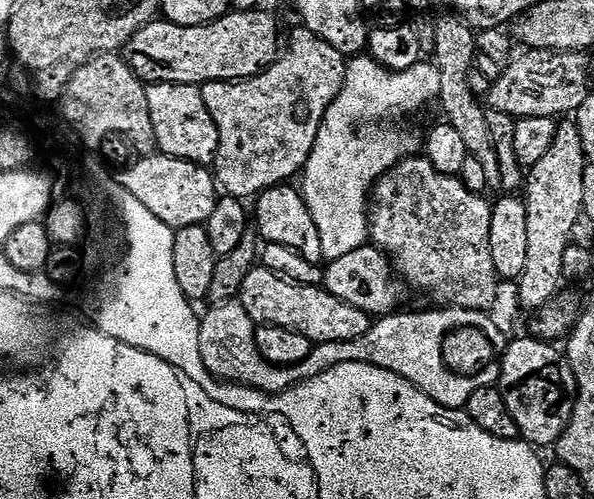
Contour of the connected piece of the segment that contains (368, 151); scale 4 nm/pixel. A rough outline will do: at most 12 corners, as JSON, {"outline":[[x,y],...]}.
{"outline":[[346,64],[299,181],[326,262],[366,245],[436,64]]}

